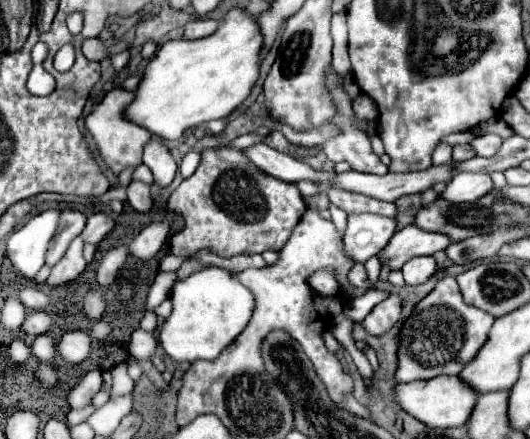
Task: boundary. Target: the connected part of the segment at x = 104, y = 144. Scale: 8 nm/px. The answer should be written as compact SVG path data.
M112 88L100 104L96 104L94 112L86 118L86 128L94 136L94 142L100 150L100 156L106 160L106 164L112 168L112 172L120 174L126 166L138 166L142 164L142 146L152 138L146 128L130 122L124 118L126 106L134 100L134 92L128 92L124 88Z

